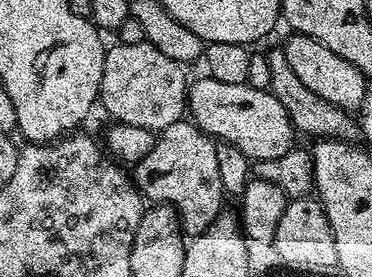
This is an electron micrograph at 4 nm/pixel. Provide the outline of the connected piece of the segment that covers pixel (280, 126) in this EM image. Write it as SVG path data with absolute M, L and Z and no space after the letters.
M201 75L201 80L193 79L188 89L187 115L193 124L201 128L207 136L211 136L217 142L232 144L242 154L246 154L249 161L255 162L266 158L282 158L294 146L294 138L298 133L292 126L290 114L282 107L282 102L274 98L269 89L255 89L248 84L235 84L234 82L218 82L213 76Z

